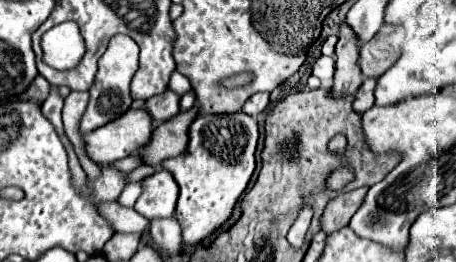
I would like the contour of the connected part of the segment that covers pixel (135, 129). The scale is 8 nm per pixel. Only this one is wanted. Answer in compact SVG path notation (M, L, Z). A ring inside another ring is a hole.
M145 108L127 110L113 122L85 134L85 148L97 164L115 162L147 146L153 130L153 118L145 112Z

